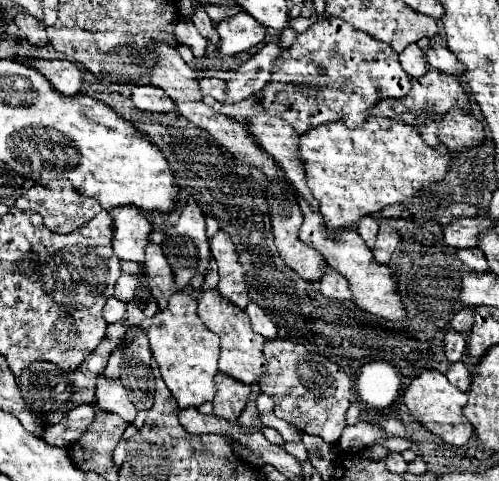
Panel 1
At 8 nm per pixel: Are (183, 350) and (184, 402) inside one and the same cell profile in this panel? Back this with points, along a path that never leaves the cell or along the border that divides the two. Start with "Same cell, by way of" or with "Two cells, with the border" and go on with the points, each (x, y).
Same cell, by way of (183, 376)

